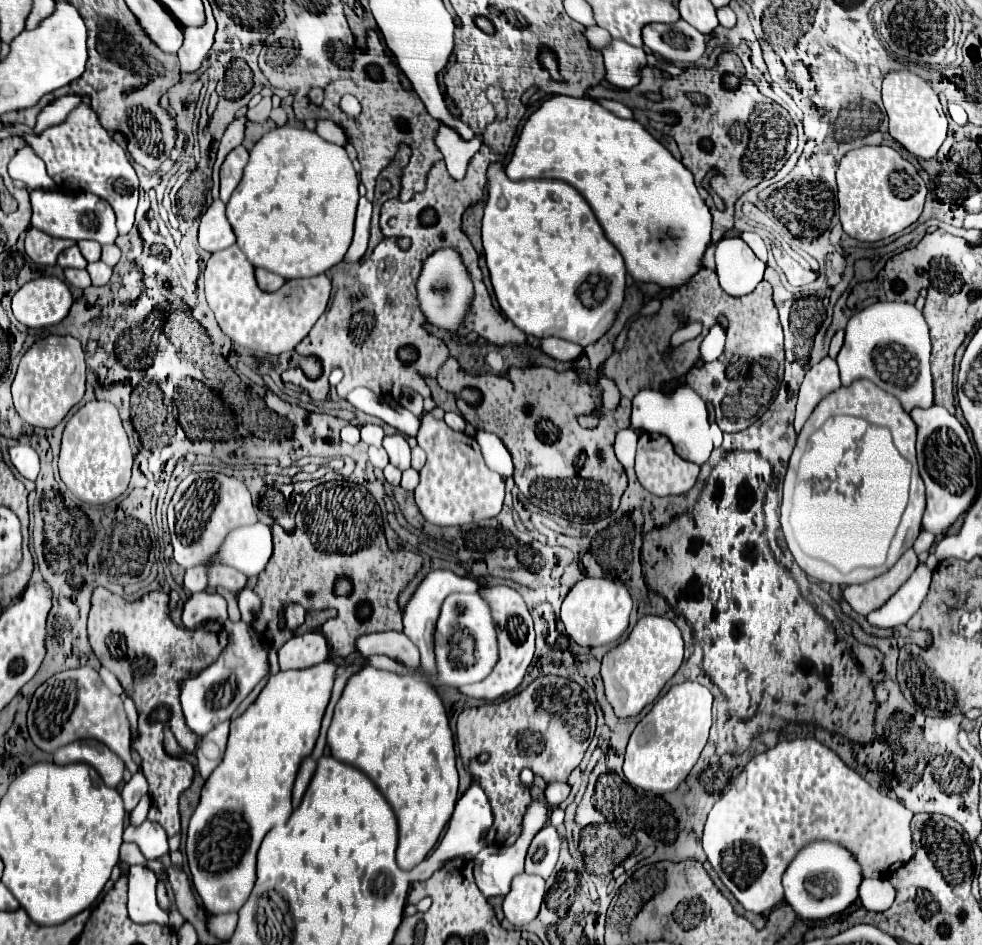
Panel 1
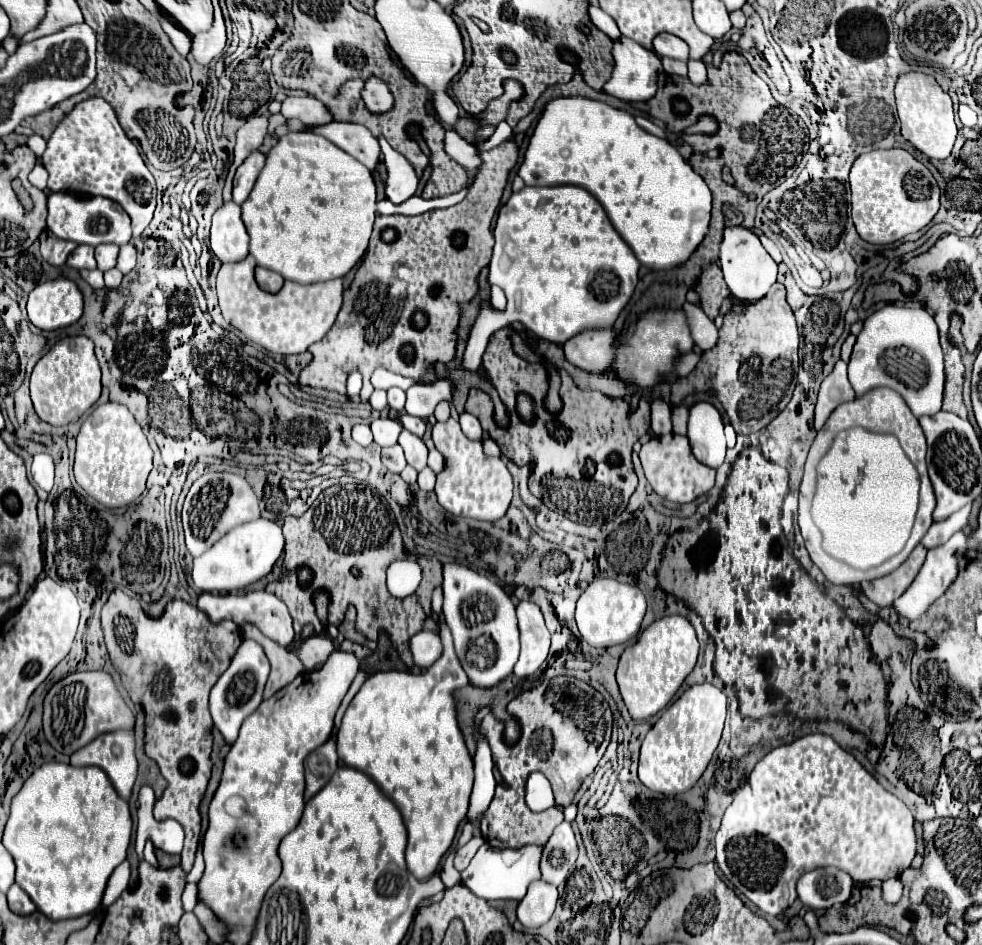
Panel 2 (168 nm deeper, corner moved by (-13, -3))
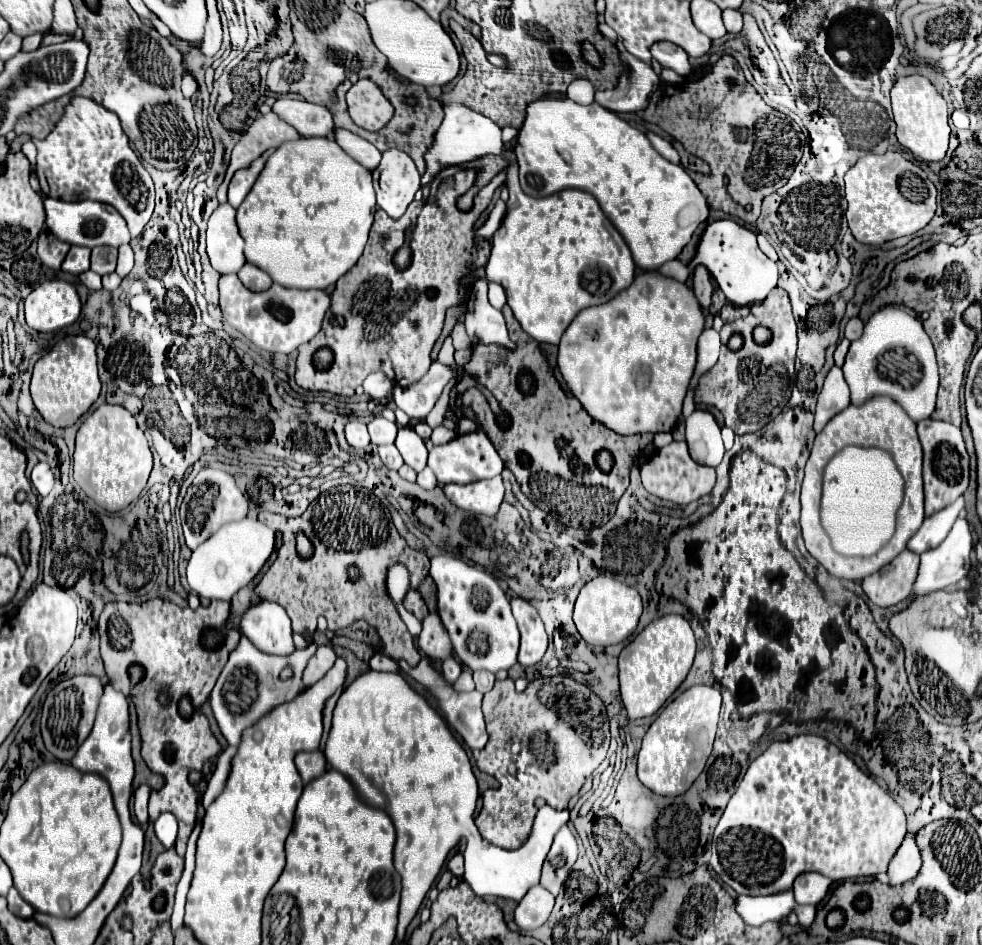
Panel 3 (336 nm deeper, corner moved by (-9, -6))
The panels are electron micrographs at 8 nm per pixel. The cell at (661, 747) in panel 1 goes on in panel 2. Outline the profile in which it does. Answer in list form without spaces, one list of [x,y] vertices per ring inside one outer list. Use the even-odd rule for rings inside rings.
[[[711,683],[689,687],[651,727],[639,757],[639,779],[651,791],[663,795],[679,795],[689,791],[711,761],[719,745],[727,711],[727,697]]]

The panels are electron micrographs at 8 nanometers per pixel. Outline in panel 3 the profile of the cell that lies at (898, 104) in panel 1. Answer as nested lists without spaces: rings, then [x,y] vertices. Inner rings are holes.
[[[919,74],[899,78],[891,88],[891,106],[893,106],[895,124],[897,124],[899,144],[909,148],[917,158],[925,162],[943,160],[949,144],[949,124],[947,124],[949,112],[947,112],[947,102],[935,90],[935,86],[925,76],[919,76]],[[933,132],[937,132],[937,138],[933,138]]]

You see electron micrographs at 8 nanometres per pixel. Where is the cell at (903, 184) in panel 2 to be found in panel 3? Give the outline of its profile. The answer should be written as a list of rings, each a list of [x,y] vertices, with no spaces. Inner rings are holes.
[[[885,152],[883,156],[867,154],[845,174],[847,222],[861,244],[881,246],[887,240],[915,234],[925,228],[935,214],[937,190],[927,174],[905,160],[899,152]]]

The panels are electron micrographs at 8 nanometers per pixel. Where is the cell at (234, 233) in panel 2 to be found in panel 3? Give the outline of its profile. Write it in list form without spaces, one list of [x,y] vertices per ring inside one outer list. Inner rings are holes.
[[[219,204],[207,226],[207,254],[219,274],[237,274],[245,264],[243,238],[235,224],[235,208]]]

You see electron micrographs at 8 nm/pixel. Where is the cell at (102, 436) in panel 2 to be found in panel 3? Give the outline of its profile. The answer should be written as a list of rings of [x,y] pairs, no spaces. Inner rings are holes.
[[[103,404],[85,418],[77,432],[73,478],[83,492],[109,513],[119,512],[143,492],[153,468],[153,456],[143,430],[123,406]]]

